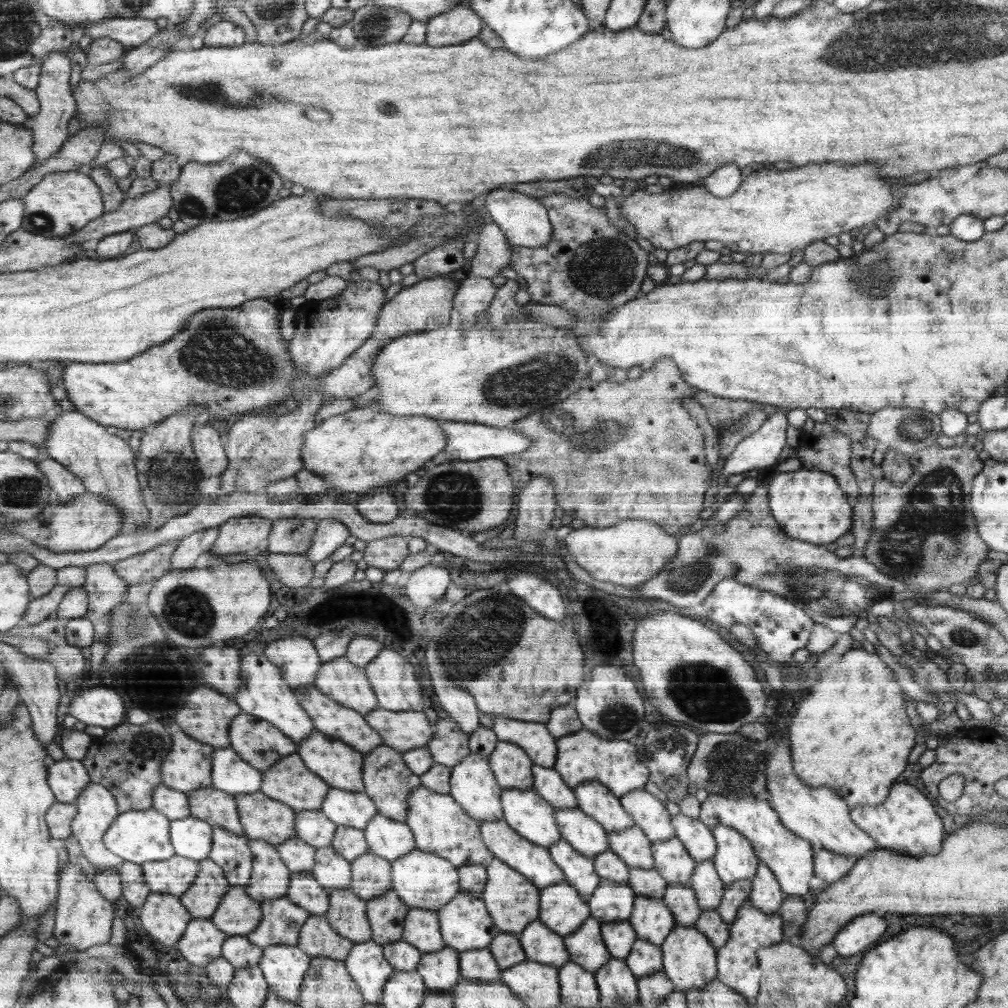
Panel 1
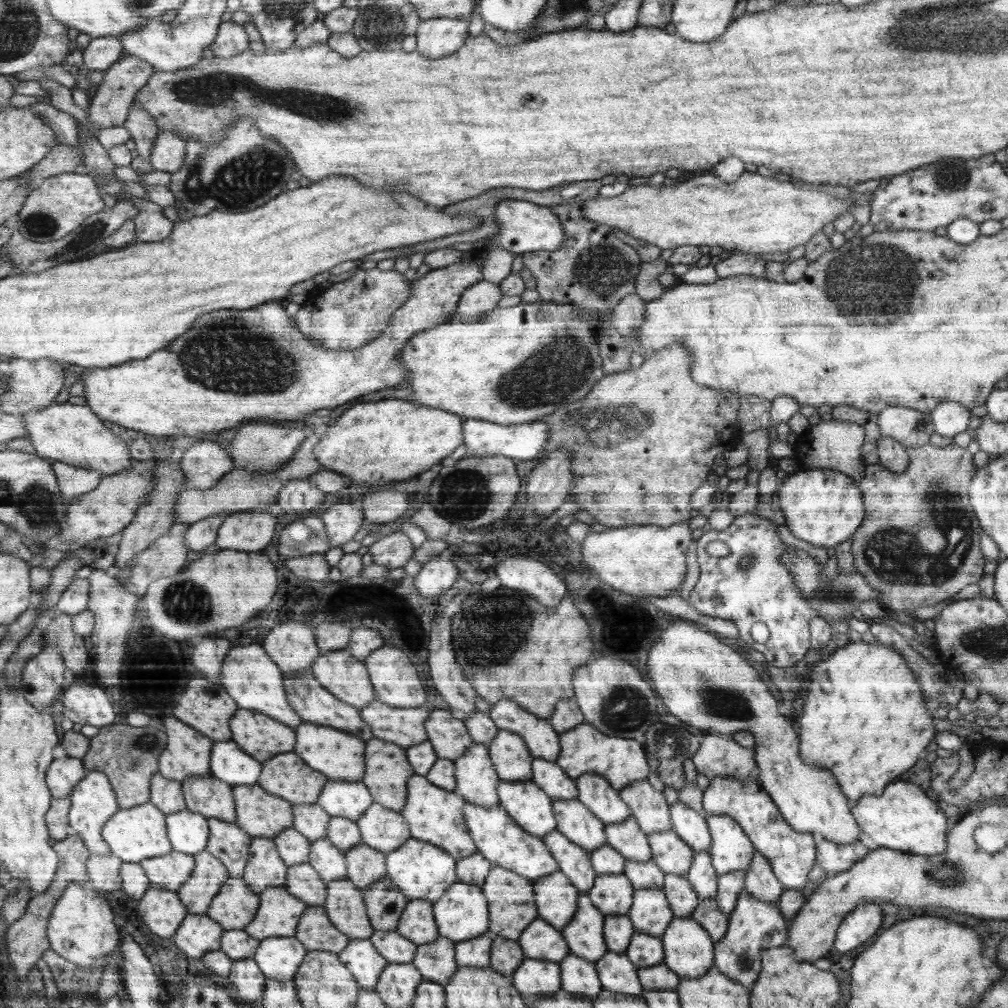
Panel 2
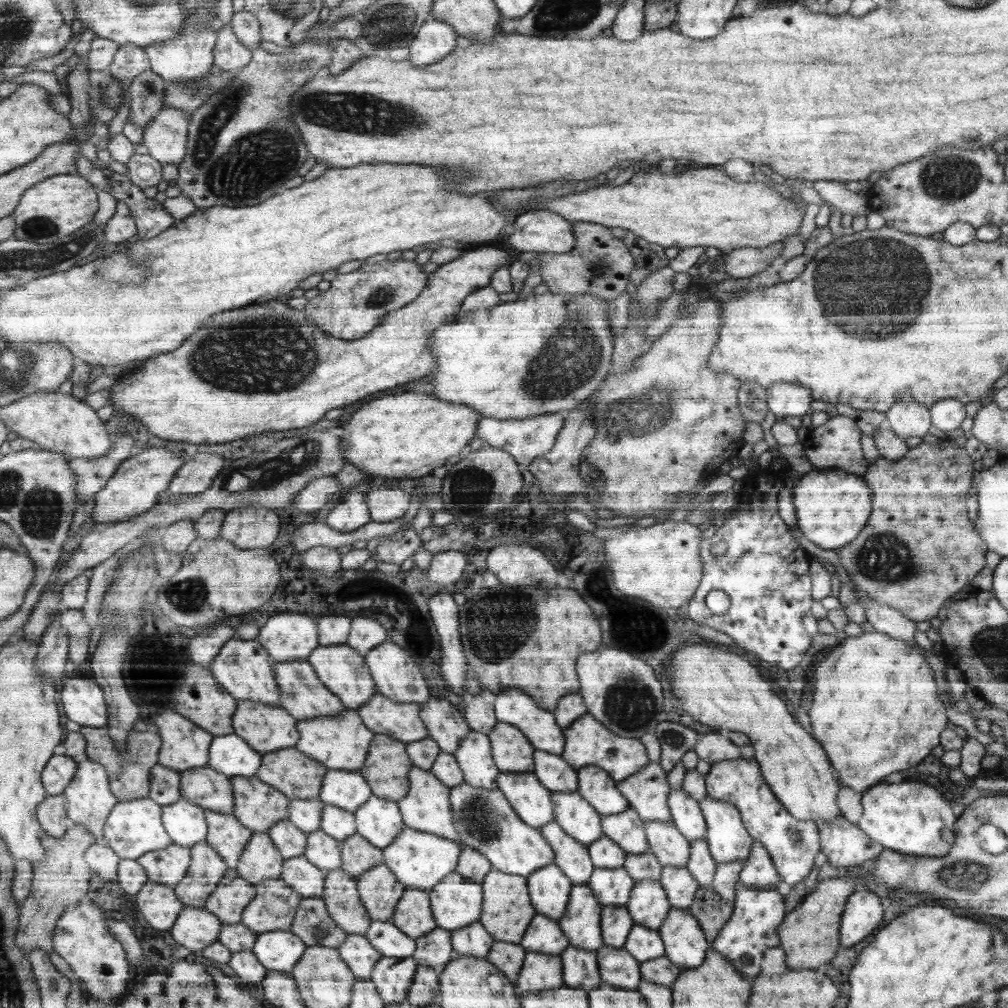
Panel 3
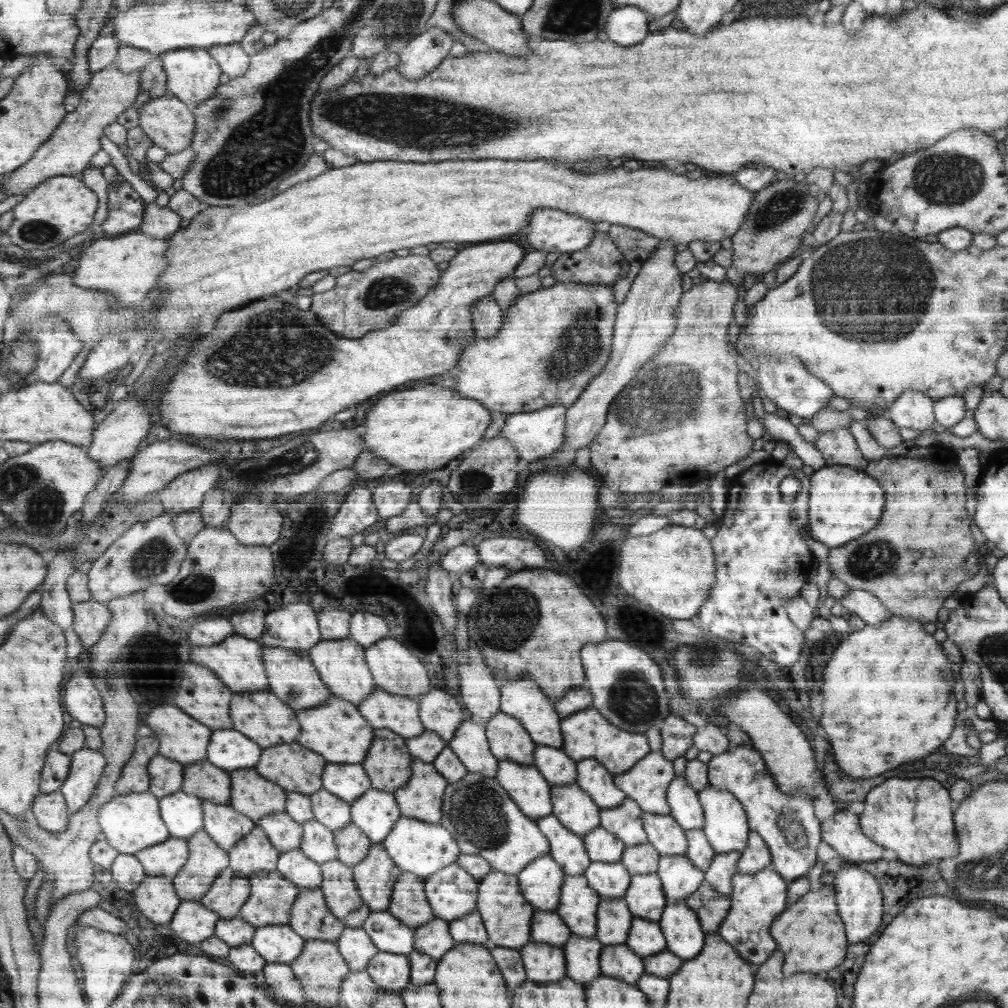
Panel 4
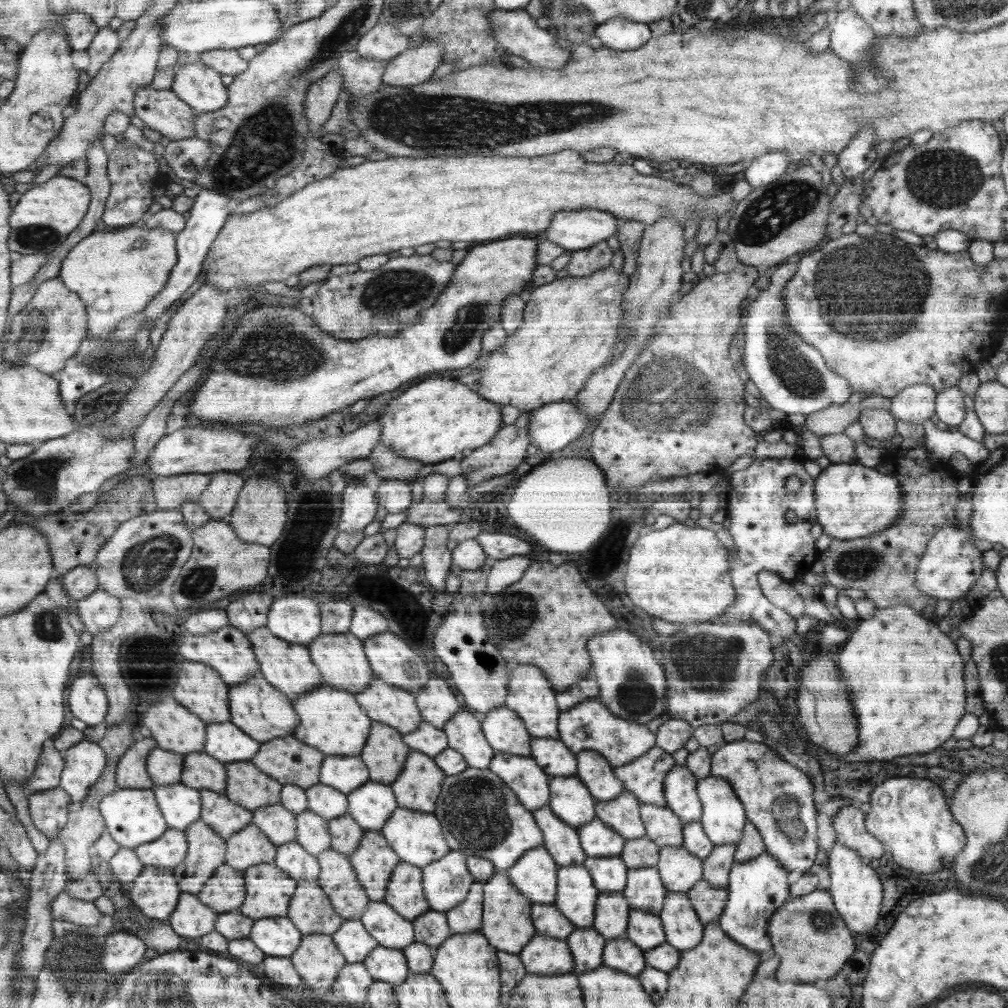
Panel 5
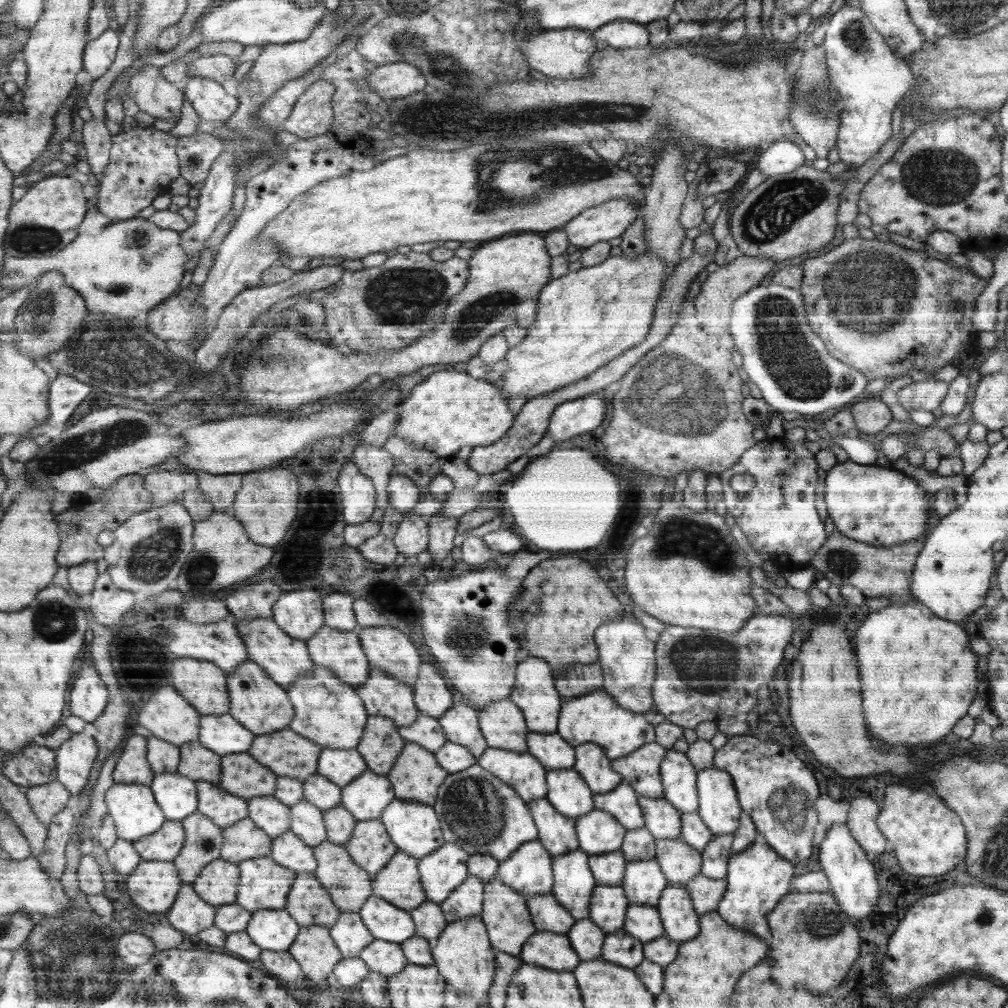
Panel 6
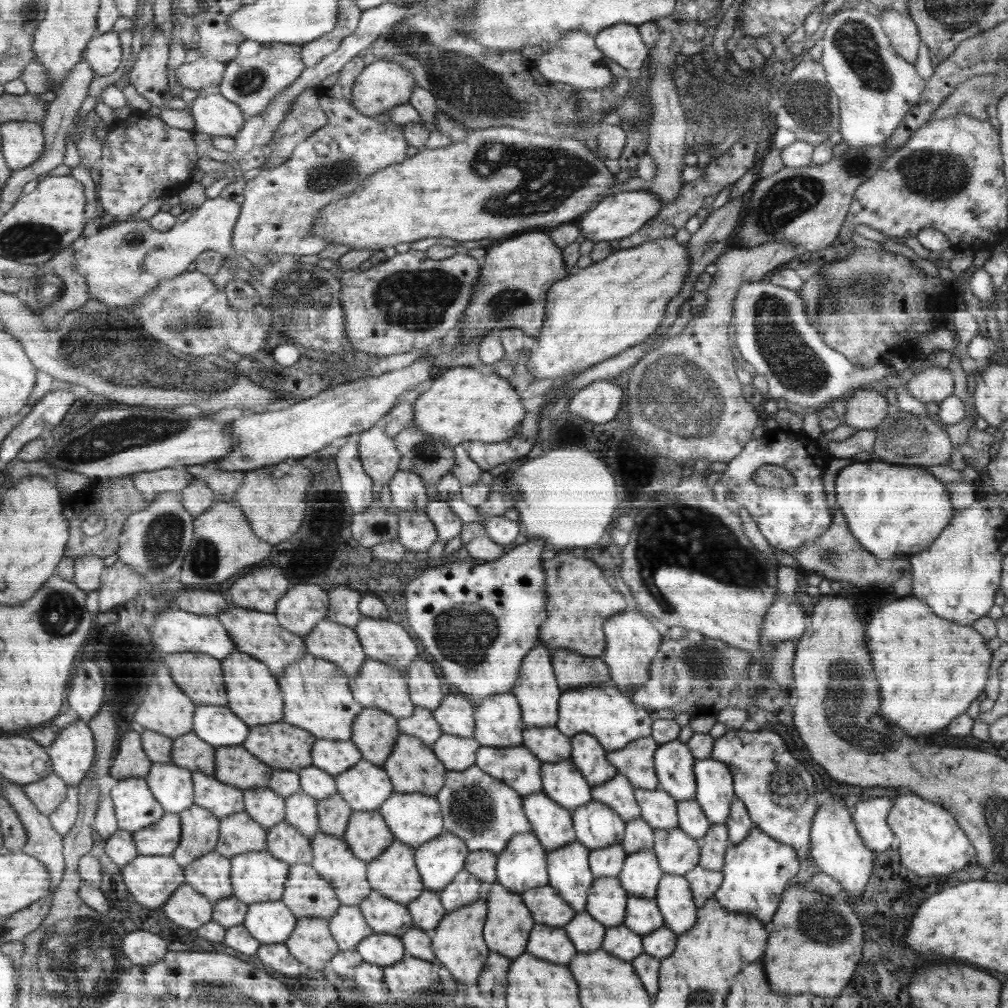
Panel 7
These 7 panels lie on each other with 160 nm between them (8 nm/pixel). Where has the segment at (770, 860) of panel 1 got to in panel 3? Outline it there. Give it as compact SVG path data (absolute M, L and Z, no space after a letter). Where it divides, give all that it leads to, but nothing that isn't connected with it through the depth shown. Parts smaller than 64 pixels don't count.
M754 759L714 763L705 776L707 795L735 806L750 836L761 842L770 853L781 882L794 886L808 876L814 866L814 858L820 852L816 822L798 820L781 804L774 792L764 792L764 796L760 796L760 786L764 782L761 767Z

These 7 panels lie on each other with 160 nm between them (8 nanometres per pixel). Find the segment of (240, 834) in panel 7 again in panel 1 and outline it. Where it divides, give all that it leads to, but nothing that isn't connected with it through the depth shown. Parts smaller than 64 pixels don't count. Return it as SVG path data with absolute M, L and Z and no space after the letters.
M250 839L249 847L254 848L254 880L245 888L254 900L280 899L286 894L290 871L269 841Z

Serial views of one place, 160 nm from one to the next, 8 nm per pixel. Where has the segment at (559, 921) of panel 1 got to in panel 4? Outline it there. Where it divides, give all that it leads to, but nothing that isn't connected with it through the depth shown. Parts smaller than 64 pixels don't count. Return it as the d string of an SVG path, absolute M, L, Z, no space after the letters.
M550 854L534 859L518 874L525 899L543 911L555 911L561 902L566 874Z

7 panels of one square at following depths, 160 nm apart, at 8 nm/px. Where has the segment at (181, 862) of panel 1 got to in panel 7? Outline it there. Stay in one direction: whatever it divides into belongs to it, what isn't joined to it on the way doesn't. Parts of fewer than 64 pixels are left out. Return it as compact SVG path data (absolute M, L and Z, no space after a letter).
M166 813L152 827L132 833L137 851L144 856L172 855L181 837L181 826L177 814Z

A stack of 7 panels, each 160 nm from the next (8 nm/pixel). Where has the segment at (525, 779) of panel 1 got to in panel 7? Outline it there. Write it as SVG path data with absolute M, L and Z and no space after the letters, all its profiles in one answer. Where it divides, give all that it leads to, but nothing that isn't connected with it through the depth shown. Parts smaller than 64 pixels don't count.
M510 693L494 695L474 704L473 737L480 747L516 746L524 744L524 726L517 696Z

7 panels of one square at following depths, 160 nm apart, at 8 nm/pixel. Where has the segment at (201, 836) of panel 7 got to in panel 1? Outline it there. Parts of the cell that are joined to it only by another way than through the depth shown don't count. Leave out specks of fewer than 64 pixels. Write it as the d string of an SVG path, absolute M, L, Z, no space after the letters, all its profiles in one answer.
M209 858L199 861L199 864L200 872L196 882L185 895L180 895L179 899L189 909L192 918L209 919L231 885L221 865Z

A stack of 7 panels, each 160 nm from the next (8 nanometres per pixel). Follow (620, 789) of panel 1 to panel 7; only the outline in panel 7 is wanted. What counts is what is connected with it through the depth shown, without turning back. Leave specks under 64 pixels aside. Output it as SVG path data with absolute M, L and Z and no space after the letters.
M614 681L600 682L598 685L584 686L565 691L560 698L560 718L556 727L569 737L588 733L597 737L605 752L616 752L628 747L638 739L650 736L653 728L650 714L636 703L632 704L628 694L624 696Z

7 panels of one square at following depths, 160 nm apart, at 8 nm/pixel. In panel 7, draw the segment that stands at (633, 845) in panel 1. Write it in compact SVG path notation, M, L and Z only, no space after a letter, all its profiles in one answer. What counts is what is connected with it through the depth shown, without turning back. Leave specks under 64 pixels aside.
M621 773L602 786L594 786L593 797L594 801L609 805L625 822L641 817L641 805L637 803L636 789L629 778Z

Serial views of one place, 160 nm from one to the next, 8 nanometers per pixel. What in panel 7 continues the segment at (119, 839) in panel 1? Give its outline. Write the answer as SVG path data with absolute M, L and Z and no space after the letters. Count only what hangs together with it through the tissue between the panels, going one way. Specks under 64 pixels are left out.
M145 778L120 779L109 796L113 800L120 830L130 833L144 831L166 814Z

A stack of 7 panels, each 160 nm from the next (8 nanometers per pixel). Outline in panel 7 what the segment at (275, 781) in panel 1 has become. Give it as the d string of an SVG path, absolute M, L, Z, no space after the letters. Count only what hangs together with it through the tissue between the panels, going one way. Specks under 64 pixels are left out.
M282 720L280 723L250 727L249 736L245 740L245 743L242 744L242 747L248 749L258 760L272 766L273 769L300 772L313 766L313 748L317 739L317 737L306 729L298 728Z

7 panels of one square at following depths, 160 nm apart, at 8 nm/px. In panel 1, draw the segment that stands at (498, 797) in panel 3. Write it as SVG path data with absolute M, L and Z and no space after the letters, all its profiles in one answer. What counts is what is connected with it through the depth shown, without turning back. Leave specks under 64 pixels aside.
M504 818L496 822L481 822L480 829L484 843L496 858L505 861L510 868L517 869L524 876L536 884L538 888L553 887L564 880L563 870L554 861L548 847L535 845L533 842L520 836L512 827L506 824Z

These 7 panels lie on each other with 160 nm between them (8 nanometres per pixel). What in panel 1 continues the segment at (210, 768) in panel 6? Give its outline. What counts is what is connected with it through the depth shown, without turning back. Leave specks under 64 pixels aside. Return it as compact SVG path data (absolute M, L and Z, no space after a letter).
M210 786L187 793L187 797L193 818L233 833L245 834L241 816L237 812L236 796Z

